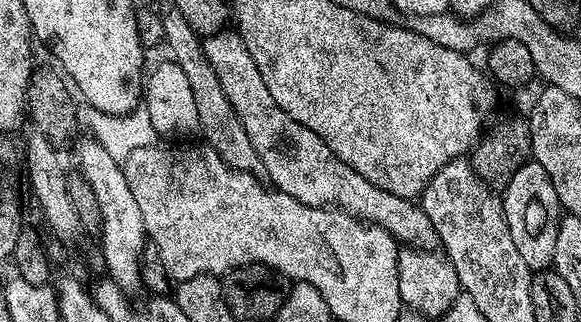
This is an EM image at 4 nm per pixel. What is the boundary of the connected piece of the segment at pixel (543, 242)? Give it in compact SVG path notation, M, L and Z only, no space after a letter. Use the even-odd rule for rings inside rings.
M536 161L525 162L504 187L501 200L504 216L508 220L508 232L512 232L512 241L516 243L524 264L528 264L532 272L553 267L556 232L564 211L562 201L556 196L556 188L552 188L548 172L544 172L544 168L540 168Z

